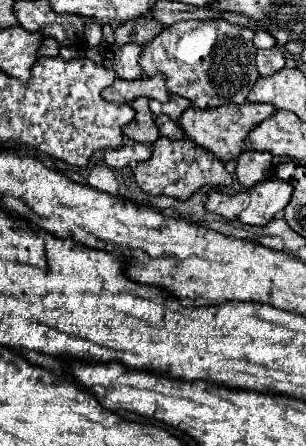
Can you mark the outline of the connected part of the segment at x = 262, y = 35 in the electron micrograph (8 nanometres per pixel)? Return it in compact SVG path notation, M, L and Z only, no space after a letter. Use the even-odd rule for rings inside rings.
M258 29L258 31L256 31L256 35L254 35L254 45L256 45L256 49L276 47L276 39L274 39L270 33L266 33L266 31Z

